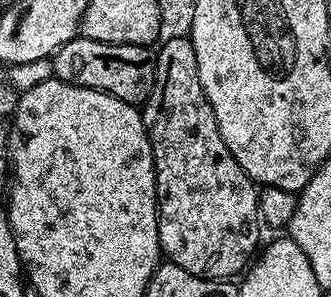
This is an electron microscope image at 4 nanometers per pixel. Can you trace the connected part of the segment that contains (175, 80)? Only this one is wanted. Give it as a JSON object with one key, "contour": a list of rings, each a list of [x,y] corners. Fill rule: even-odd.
{"contour":[[[183,35],[171,36],[165,40],[155,52],[153,90],[141,108],[143,125],[155,159],[159,246],[162,255],[170,263],[181,266],[181,270],[189,270],[189,274],[203,276],[207,280],[235,278],[231,276],[238,277],[260,247],[259,188],[255,181],[247,177],[245,170],[241,170],[237,158],[233,158],[229,146],[225,146],[225,138],[221,138],[213,106],[209,106],[209,98],[205,98],[205,90],[197,74],[197,54],[193,54],[190,39]]]}

